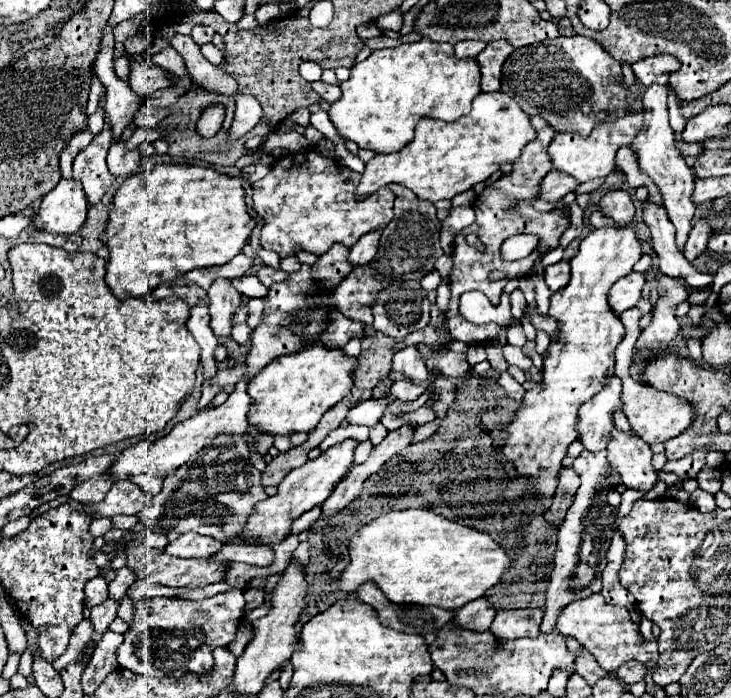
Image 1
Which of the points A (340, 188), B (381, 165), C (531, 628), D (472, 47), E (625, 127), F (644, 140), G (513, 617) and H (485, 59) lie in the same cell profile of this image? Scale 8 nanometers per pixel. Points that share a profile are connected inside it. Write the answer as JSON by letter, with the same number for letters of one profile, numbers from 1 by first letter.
{"A":1,"B":2,"C":3,"D":4,"E":5,"F":6,"G":3,"H":7}

